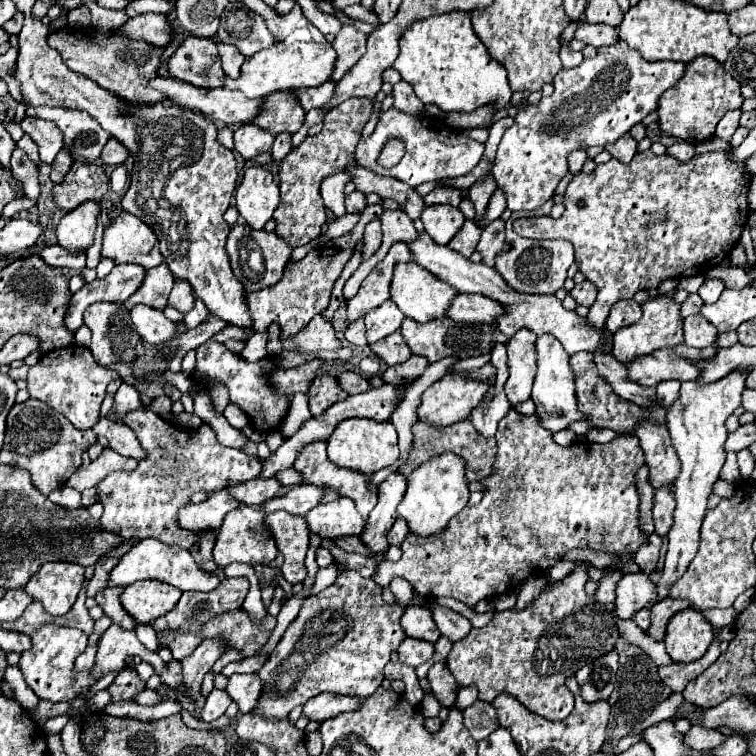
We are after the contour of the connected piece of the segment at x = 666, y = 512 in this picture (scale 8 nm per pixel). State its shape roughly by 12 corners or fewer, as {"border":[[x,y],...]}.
{"border":[[673,485],[655,491],[655,533],[665,537],[675,509]]}

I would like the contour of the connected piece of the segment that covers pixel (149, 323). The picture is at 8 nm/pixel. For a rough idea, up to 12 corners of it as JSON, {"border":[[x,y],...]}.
{"border":[[139,305],[129,315],[139,337],[151,345],[177,335],[177,323]]}

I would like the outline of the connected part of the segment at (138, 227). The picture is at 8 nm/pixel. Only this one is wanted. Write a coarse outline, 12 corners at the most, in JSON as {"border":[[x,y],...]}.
{"border":[[121,213],[103,231],[101,257],[145,269],[163,263],[149,225]]}

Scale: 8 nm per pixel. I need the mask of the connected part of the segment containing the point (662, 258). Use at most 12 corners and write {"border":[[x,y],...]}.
{"border":[[729,149],[639,151],[577,173],[559,237],[599,287],[587,319],[739,243],[751,173]]}

